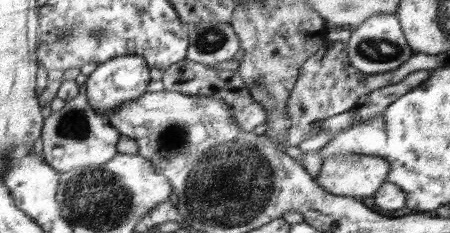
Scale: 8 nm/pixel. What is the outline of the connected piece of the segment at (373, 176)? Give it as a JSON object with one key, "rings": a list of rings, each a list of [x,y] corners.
{"rings":[[[357,153],[336,154],[322,162],[322,168],[314,179],[327,193],[362,201],[362,198],[374,197],[379,192],[388,182],[387,174],[390,170],[391,166],[388,165],[388,161],[382,157]]]}

